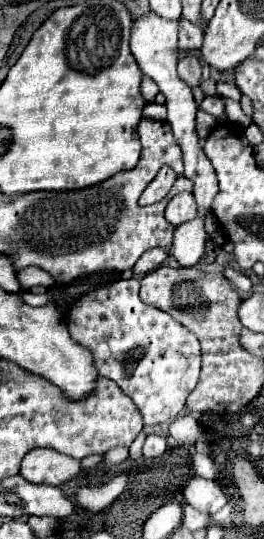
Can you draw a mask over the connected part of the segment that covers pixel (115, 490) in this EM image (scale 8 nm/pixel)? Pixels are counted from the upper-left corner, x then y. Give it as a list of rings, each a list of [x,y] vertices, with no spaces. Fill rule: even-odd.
[[[122,472],[122,474],[114,476],[110,482],[106,482],[104,486],[98,486],[98,488],[96,486],[94,488],[82,486],[76,492],[76,502],[82,510],[96,514],[96,512],[108,508],[124,492],[126,484],[128,484],[128,474]]]

